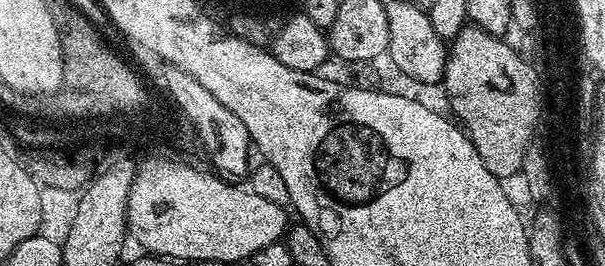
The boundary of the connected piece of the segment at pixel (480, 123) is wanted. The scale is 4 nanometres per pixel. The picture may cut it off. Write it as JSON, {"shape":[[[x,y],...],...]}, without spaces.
{"shape":[[[468,23],[460,33],[454,37],[453,41],[449,42],[448,52],[446,54],[446,74],[443,75],[441,84],[444,86],[444,96],[449,112],[456,118],[457,124],[465,129],[466,136],[470,138],[471,143],[476,147],[480,159],[484,159],[484,167],[488,167],[488,171],[492,171],[492,175],[496,175],[499,179],[507,179],[506,177],[517,178],[522,171],[524,155],[528,151],[528,147],[535,140],[534,132],[538,129],[538,121],[540,125],[540,118],[544,113],[544,89],[540,84],[539,72],[534,70],[529,62],[524,60],[518,51],[509,45],[506,39],[484,31],[478,25]]]}

